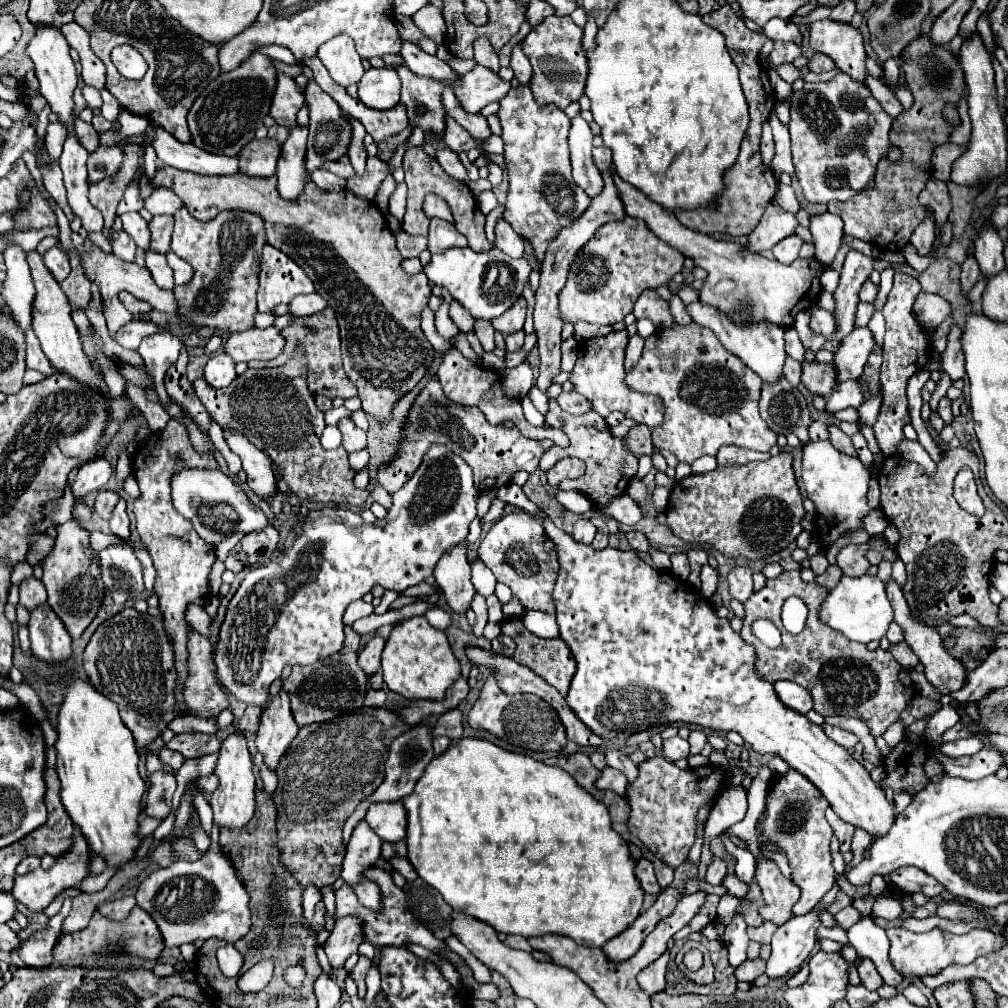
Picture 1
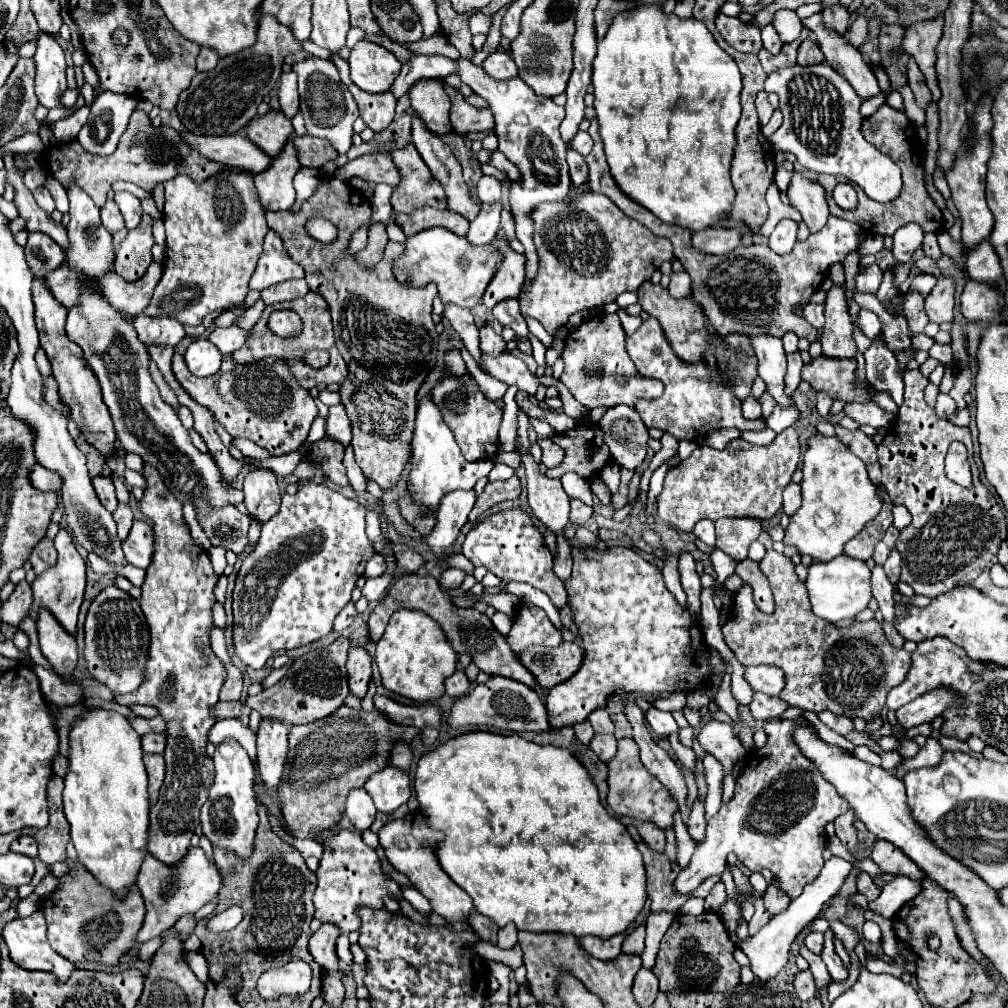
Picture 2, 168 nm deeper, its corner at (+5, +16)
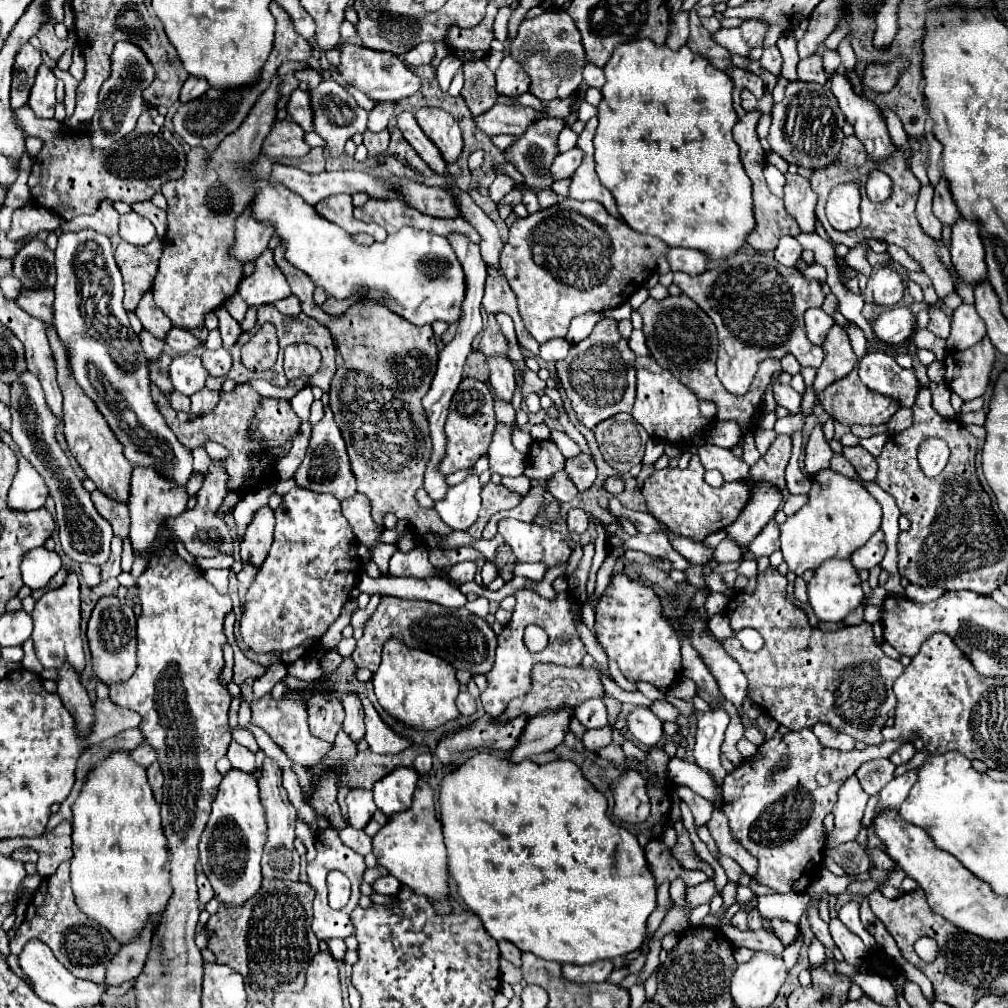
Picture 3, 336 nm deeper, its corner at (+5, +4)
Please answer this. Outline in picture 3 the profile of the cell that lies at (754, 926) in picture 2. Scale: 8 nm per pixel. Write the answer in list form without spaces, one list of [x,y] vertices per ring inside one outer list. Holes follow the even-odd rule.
[[[726,926],[726,928],[722,928],[722,932],[734,948],[762,950],[762,952],[770,952],[770,954],[782,954],[782,950],[784,950],[782,942],[774,934],[768,934],[766,930],[756,930],[756,932],[744,930],[742,932],[734,926]]]

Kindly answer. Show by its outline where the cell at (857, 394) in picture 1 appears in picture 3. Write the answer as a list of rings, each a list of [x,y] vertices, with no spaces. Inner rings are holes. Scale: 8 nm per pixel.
[[[814,426],[812,434],[810,434],[810,440],[806,444],[806,470],[808,474],[814,474],[818,472],[820,468],[826,468],[830,466],[830,458],[832,458],[832,448],[828,444],[828,440],[824,438],[822,434],[822,426]]]

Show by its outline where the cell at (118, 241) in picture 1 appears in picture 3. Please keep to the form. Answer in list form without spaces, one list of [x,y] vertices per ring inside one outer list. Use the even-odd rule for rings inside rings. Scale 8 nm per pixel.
[[[104,200],[94,216],[77,216],[70,221],[62,220],[60,226],[63,232],[92,228],[106,236],[116,236],[118,234],[118,218],[120,218],[120,214],[112,208],[112,202]]]

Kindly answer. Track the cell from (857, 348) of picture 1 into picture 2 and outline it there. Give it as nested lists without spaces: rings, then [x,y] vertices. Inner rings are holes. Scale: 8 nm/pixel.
[[[860,310],[858,324],[860,324],[862,332],[864,332],[868,338],[874,338],[876,334],[882,332],[882,322],[880,322],[880,318],[878,318],[874,312],[870,312],[870,310]]]

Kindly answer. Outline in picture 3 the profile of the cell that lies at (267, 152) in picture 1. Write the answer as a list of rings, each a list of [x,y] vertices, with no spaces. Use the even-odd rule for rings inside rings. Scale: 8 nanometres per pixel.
[[[290,118],[274,122],[274,128],[270,130],[270,136],[266,136],[262,144],[262,154],[276,160],[282,156],[290,158],[300,158],[308,154],[308,146],[304,144],[304,130],[292,122]]]

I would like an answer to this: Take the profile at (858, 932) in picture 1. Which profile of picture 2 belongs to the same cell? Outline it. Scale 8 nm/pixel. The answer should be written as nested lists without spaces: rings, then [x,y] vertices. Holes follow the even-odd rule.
[[[864,922],[862,936],[864,936],[868,942],[874,942],[874,944],[878,944],[878,942],[880,942],[880,936],[882,936],[882,932],[880,932],[880,926],[878,926],[876,922]]]

